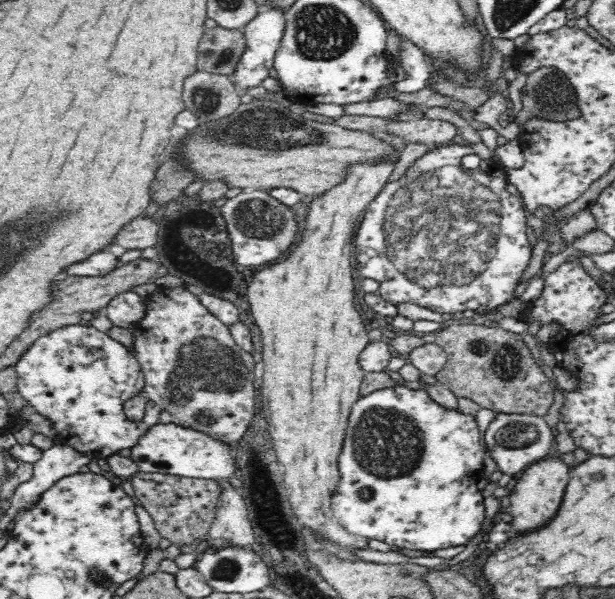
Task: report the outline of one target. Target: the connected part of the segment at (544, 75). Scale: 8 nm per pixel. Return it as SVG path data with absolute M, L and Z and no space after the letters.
M544 65L528 75L525 89L528 95L521 97L523 108L516 113L515 121L524 121L528 117L541 117L550 121L568 121L576 119L576 95L572 87L562 87L560 93L560 77L552 79L548 73L556 73L555 67Z

